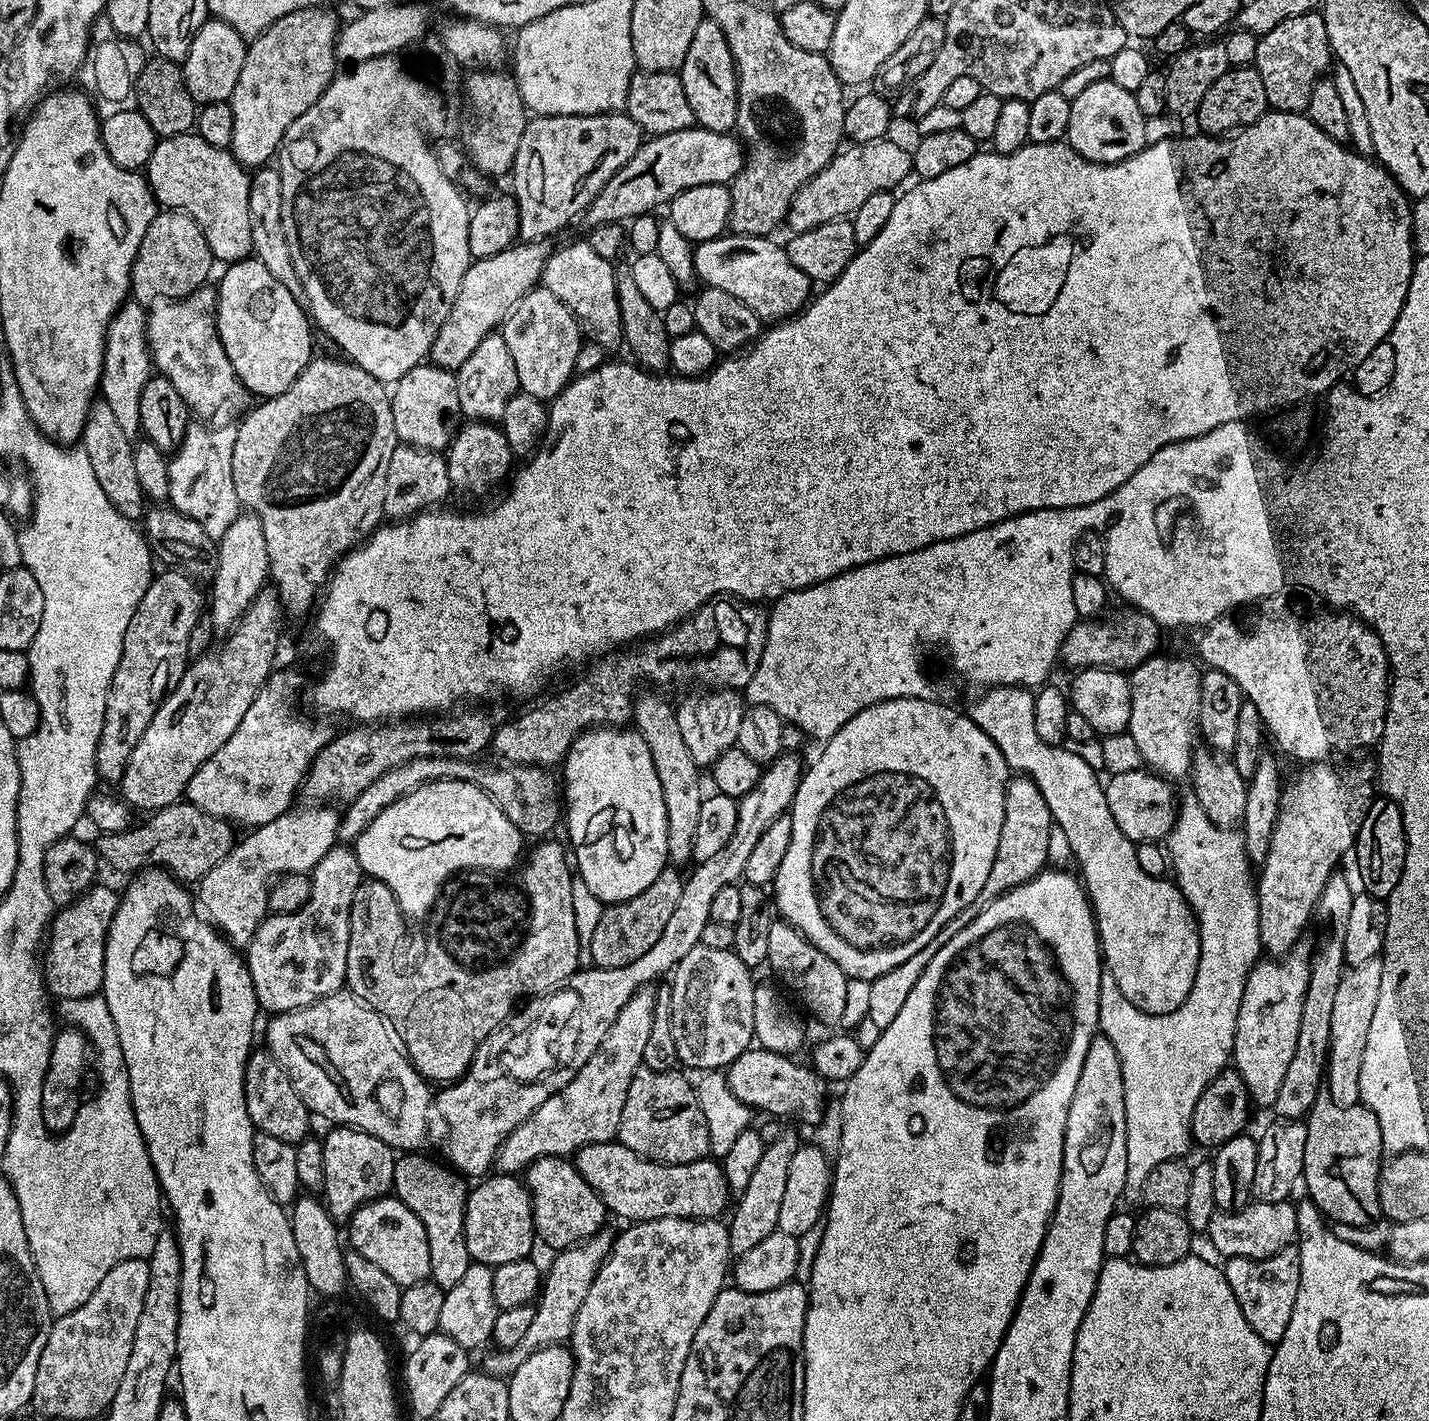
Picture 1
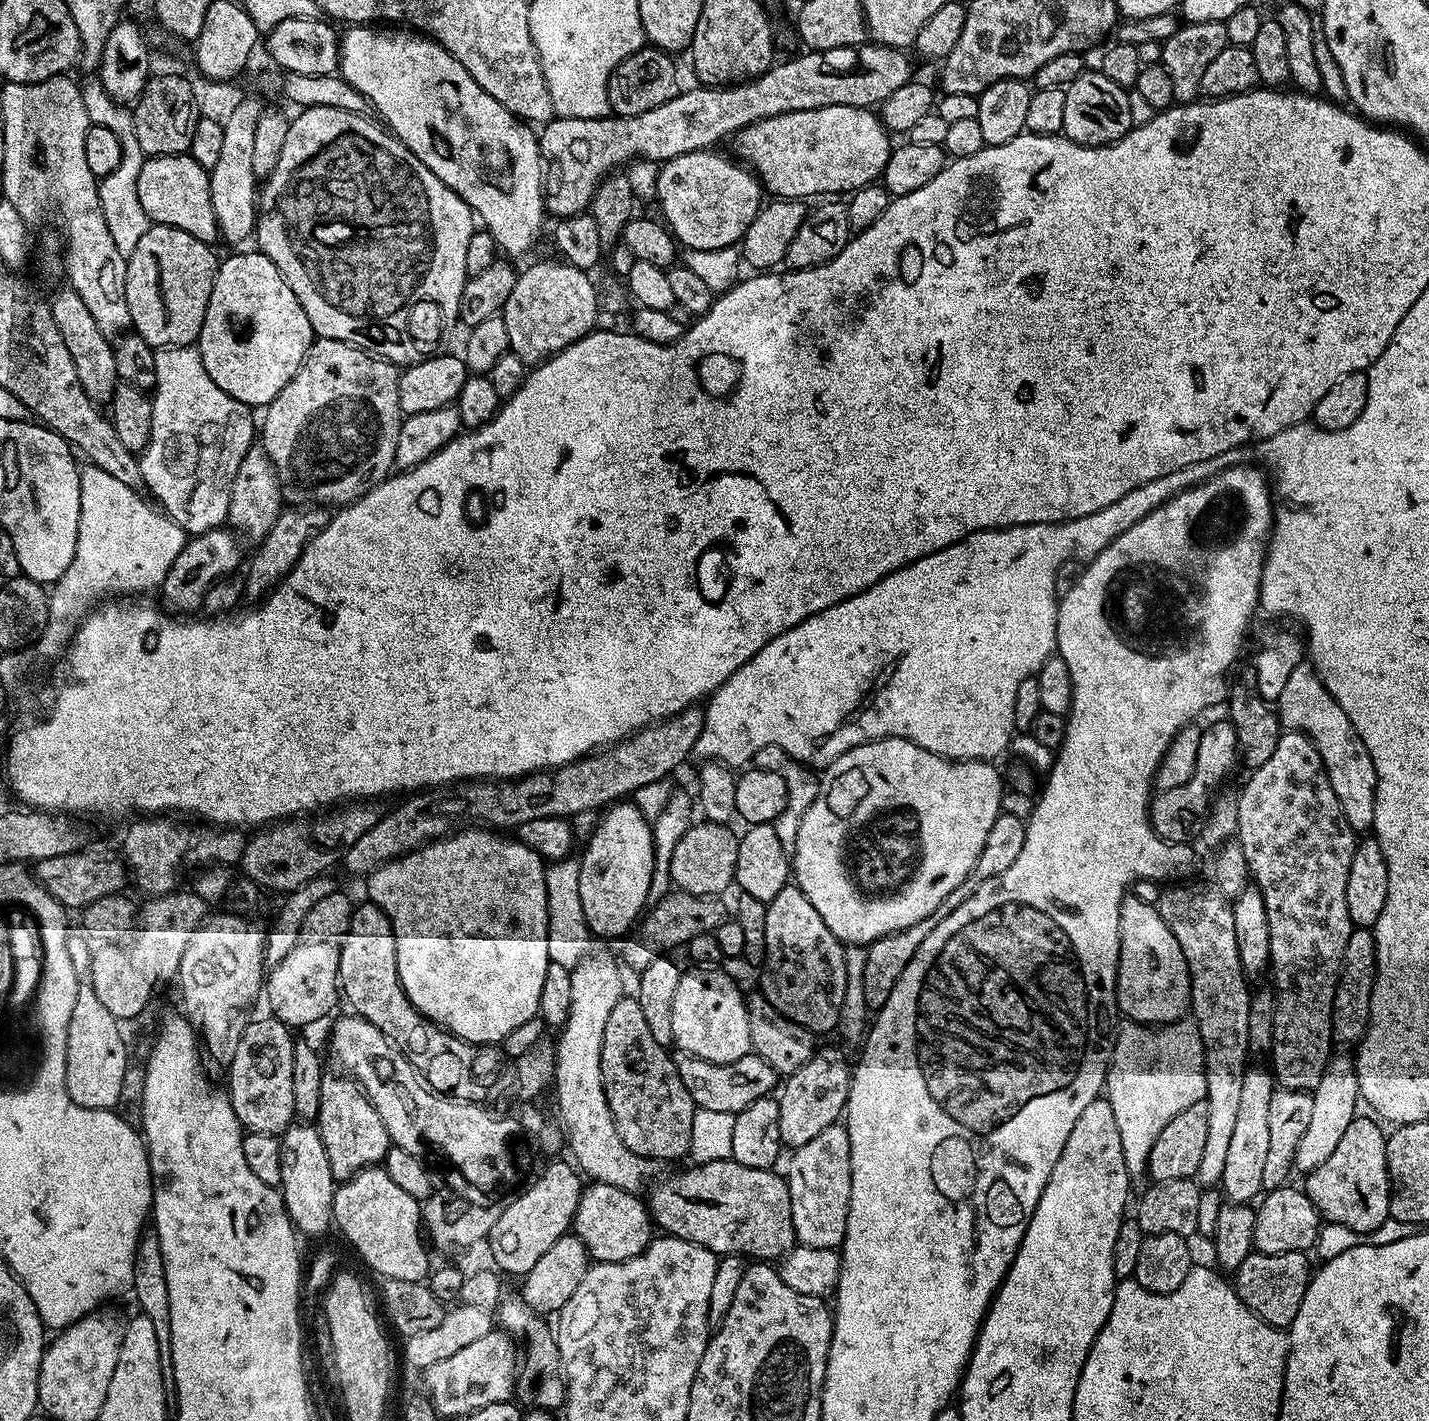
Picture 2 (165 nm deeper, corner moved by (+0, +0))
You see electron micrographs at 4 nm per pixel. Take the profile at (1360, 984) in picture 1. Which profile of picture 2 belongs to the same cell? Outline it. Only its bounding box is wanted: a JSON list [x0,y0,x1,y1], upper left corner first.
[1295,1051,1361,1174]

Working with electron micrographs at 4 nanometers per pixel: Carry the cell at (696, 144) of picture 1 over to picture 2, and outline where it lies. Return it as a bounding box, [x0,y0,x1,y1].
[734,105,893,200]

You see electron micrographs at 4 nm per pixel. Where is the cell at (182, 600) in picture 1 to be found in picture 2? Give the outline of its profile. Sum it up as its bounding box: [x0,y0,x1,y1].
[162,526,241,614]

